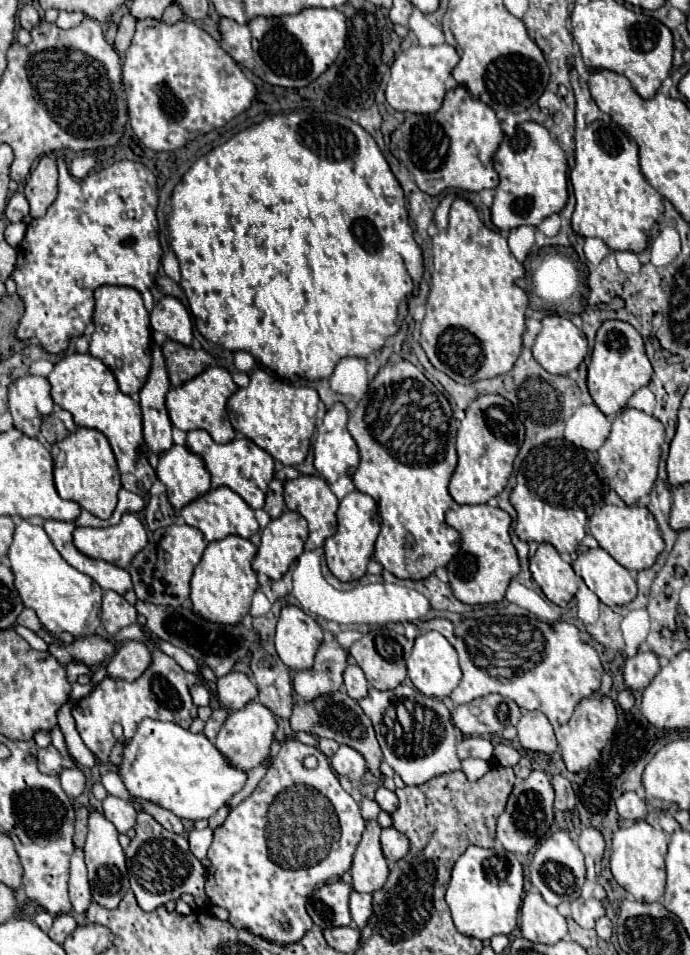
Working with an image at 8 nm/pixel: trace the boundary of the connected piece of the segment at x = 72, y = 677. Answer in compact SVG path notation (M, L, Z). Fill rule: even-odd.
M68 664L68 680L70 682L76 682L76 678L80 674L86 674L86 676L92 676L92 668L88 668L86 664Z

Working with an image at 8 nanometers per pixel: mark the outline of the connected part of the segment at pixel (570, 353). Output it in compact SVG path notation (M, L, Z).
M548 314L542 320L542 330L536 336L532 354L550 374L568 374L586 358L588 340L570 318Z

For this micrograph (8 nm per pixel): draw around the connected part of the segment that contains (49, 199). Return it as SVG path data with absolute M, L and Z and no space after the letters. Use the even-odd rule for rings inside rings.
M42 156L38 166L30 172L30 178L24 188L24 194L30 202L32 218L44 216L46 210L50 208L50 204L56 200L56 196L58 196L56 180L58 180L56 162L48 156Z

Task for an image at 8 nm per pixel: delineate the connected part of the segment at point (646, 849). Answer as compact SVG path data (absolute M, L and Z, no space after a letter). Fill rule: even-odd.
M634 822L630 828L620 828L612 838L612 856L610 866L616 882L630 892L636 900L648 904L658 902L664 896L666 872L664 856L668 852L668 836L660 828L652 828L648 822Z

